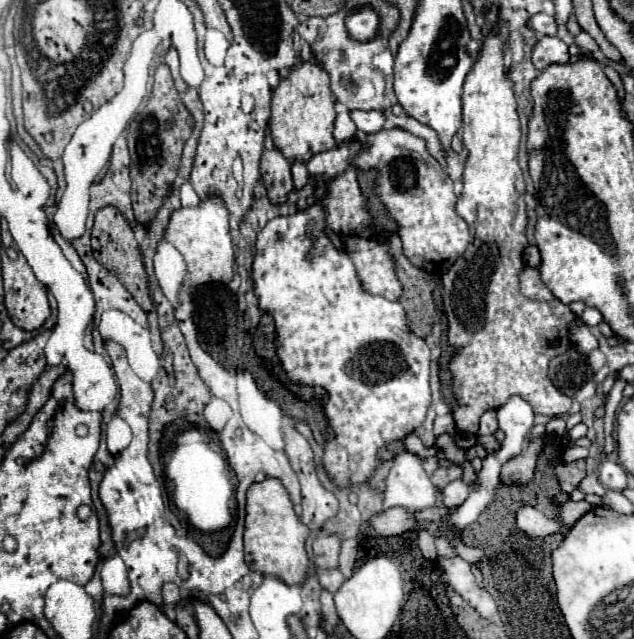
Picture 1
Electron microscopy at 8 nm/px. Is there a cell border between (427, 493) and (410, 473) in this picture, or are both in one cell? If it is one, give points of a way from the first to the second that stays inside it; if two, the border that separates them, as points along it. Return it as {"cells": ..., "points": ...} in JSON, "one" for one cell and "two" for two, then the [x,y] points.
{"cells":"one","points":[[418,484]]}

